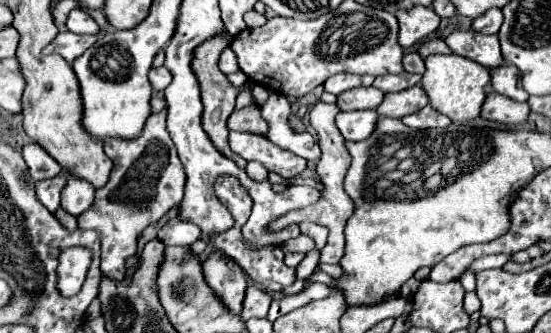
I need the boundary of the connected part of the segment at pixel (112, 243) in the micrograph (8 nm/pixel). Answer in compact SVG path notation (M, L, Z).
M165 109L147 117L143 133L137 139L103 141L105 155L113 161L109 181L95 191L91 209L77 217L81 229L95 229L101 235L101 273L107 279L125 279L125 261L137 253L137 239L145 227L157 223L173 205L181 203L185 187L185 171L177 157L177 149L165 131Z

